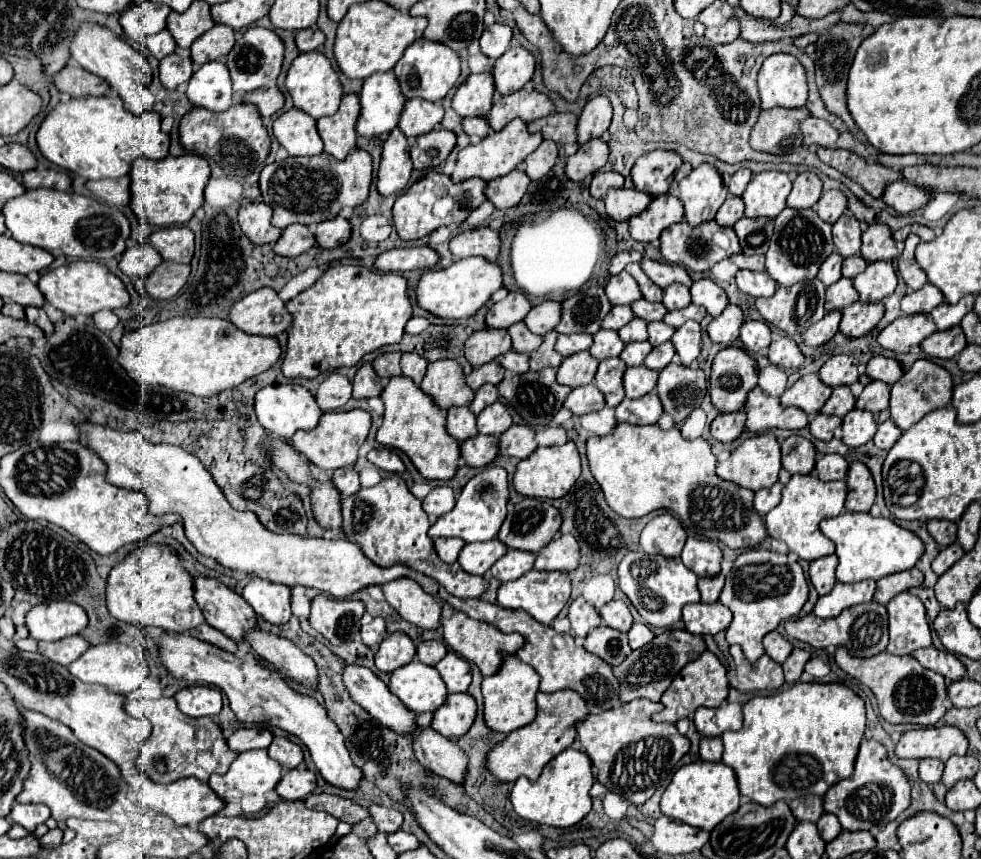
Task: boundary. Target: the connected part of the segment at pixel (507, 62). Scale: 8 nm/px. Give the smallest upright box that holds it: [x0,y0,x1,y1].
[494,46,534,96]

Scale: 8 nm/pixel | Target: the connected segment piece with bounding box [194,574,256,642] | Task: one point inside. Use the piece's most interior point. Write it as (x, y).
(223, 608)

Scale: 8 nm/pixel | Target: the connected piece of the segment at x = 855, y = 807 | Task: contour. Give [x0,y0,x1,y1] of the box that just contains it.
[824,738,910,832]

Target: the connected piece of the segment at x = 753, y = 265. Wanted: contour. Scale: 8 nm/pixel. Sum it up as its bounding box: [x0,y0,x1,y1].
[730,254,764,270]

